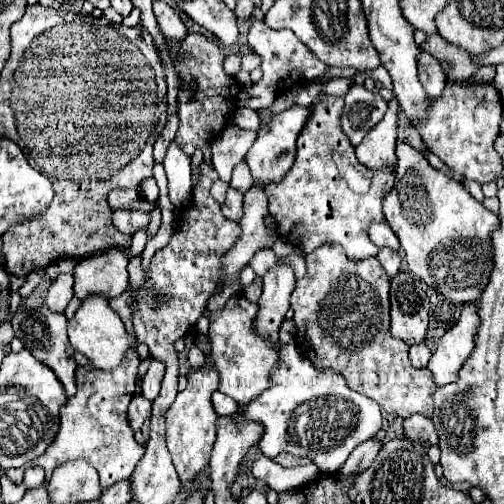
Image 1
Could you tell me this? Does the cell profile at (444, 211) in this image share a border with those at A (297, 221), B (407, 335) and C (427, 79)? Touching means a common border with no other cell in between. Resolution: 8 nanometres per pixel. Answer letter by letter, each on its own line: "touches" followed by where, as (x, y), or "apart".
A: touches (386, 192)
B: touches (419, 277)
C: apart

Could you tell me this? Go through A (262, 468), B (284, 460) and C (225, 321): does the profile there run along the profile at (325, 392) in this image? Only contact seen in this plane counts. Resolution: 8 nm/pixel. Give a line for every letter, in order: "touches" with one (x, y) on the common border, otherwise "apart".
A: touches (316, 467)
B: touches (293, 455)
C: touches (270, 378)

